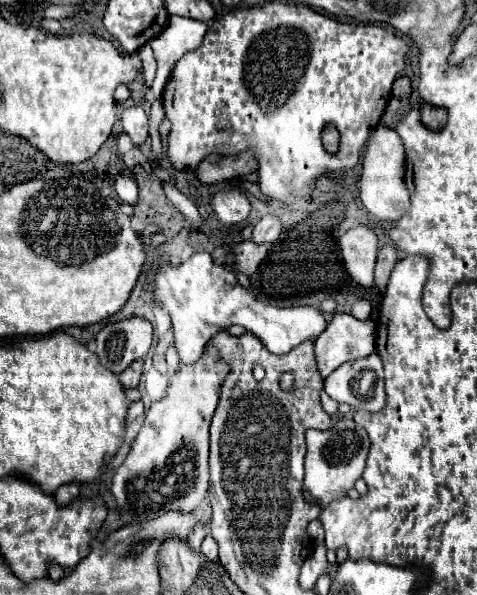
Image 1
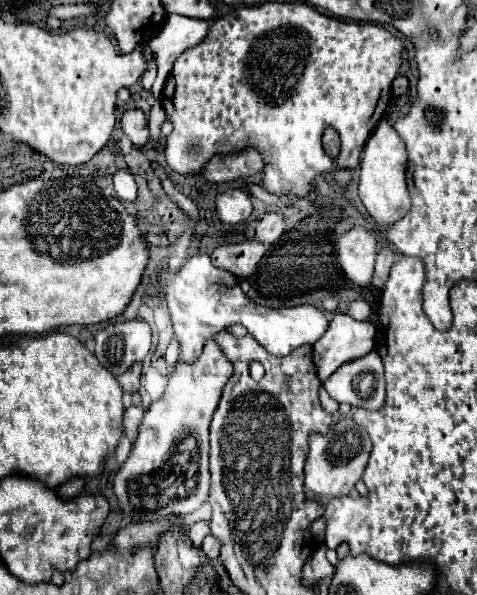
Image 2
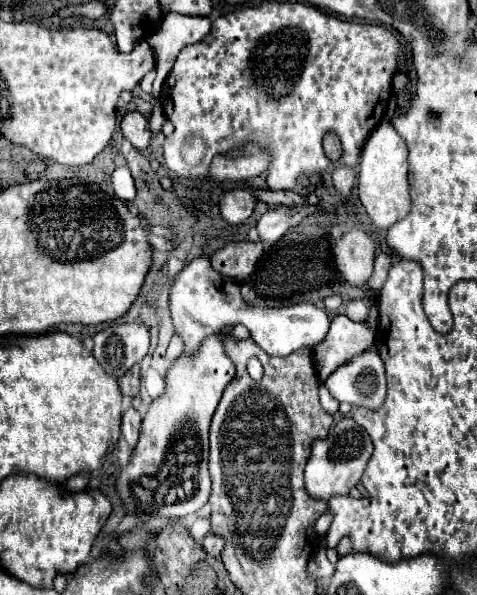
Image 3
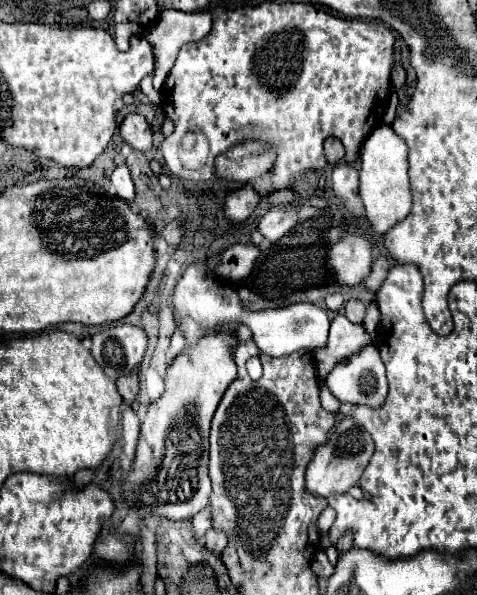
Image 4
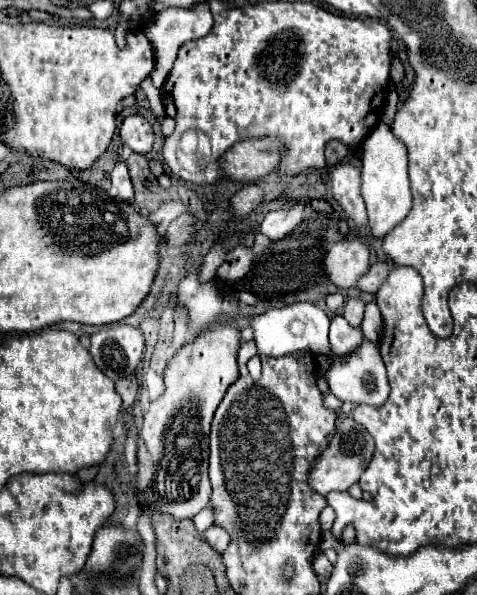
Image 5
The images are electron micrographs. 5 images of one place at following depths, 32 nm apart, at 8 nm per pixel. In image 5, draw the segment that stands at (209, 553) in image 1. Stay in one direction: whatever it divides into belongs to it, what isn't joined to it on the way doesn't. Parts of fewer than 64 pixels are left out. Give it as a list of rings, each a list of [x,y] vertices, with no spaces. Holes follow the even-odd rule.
[[[212,524],[212,526],[206,530],[204,536],[206,536],[206,540],[212,544],[212,548],[214,548],[216,552],[224,552],[226,546],[230,544],[228,532],[224,532],[224,528],[220,528],[220,526],[216,526],[216,524]]]

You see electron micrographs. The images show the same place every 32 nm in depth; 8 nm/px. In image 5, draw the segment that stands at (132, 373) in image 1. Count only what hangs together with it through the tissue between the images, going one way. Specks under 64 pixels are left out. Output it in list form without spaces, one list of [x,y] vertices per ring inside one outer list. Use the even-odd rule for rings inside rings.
[[[128,376],[128,378],[120,378],[116,382],[116,392],[122,396],[122,412],[128,410],[132,404],[134,404],[134,398],[136,398],[136,392],[138,392],[138,382],[134,376]]]

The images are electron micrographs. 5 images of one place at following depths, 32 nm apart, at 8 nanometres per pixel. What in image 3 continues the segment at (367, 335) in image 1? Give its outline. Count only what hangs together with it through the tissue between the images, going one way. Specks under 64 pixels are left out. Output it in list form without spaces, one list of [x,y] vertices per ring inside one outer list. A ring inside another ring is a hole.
[[[334,316],[326,340],[314,348],[314,364],[324,382],[342,362],[362,354],[374,344],[374,332],[366,322],[352,322],[348,316]]]

